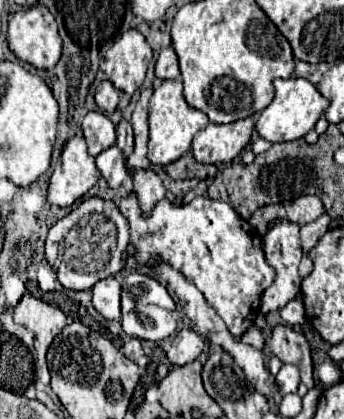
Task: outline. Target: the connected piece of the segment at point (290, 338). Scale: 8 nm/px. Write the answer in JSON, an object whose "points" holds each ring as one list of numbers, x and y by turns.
{"points":[[278,324,272,330,272,338,270,338,268,346,270,346,270,352,274,356,278,356,282,362,298,366,302,382,308,388,314,386,310,346,308,346,308,340,304,338,302,332,296,332,290,326,286,326,286,324]]}

